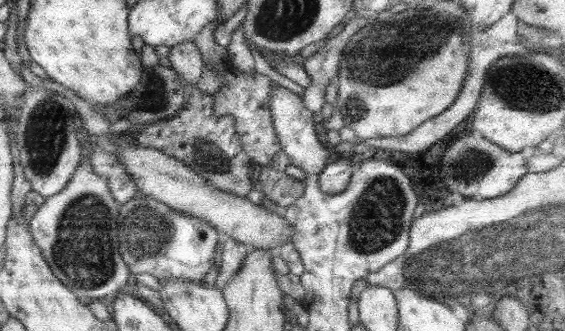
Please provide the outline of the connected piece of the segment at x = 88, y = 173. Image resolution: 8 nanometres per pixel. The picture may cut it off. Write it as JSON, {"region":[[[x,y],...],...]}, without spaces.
{"region":[[[85,152],[70,182],[62,191],[44,201],[28,225],[32,239],[38,244],[52,273],[87,306],[94,299],[102,299],[112,293],[116,295],[131,274],[120,255],[117,233],[119,207],[106,178],[94,172]]]}

